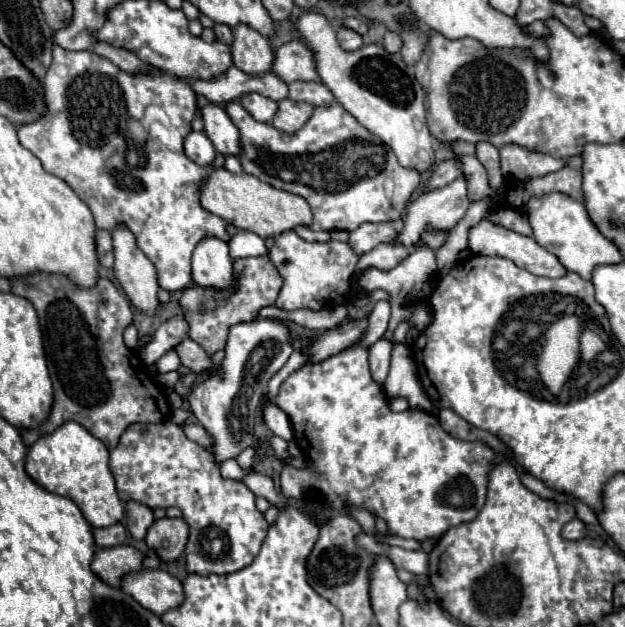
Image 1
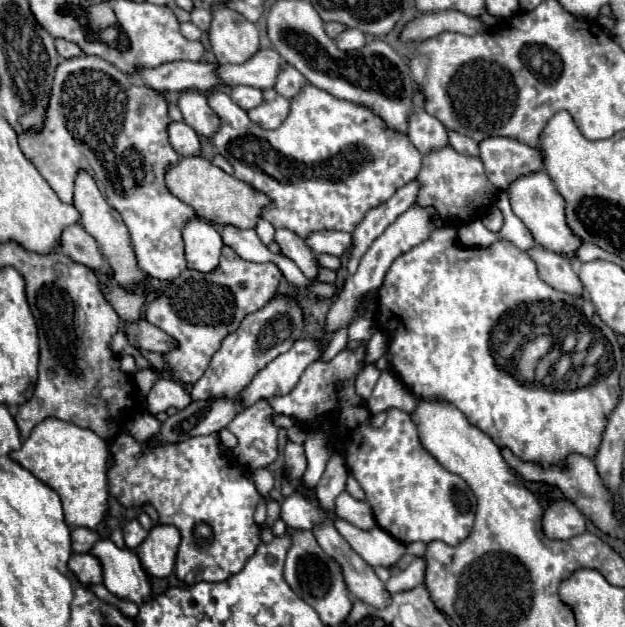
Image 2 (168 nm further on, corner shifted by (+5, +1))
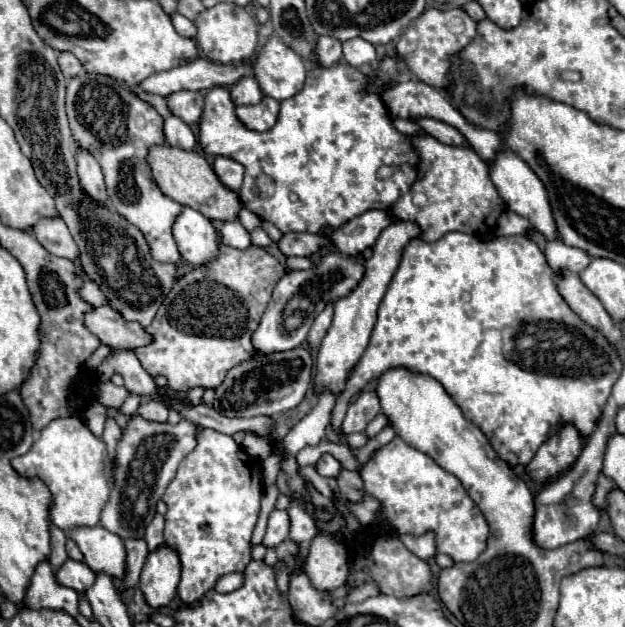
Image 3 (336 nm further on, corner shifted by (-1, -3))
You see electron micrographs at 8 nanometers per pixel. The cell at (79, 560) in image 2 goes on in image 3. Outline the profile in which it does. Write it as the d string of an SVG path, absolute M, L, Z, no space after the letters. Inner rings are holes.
M66 560L58 568L54 578L60 586L74 588L76 592L84 592L94 584L94 572L84 562L74 562L74 560Z

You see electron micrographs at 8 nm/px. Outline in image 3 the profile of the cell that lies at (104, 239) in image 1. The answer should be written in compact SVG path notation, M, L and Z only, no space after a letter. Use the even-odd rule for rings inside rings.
M40 218L34 226L32 232L36 240L54 256L62 256L68 260L78 258L78 246L74 238L70 236L66 224L60 218Z

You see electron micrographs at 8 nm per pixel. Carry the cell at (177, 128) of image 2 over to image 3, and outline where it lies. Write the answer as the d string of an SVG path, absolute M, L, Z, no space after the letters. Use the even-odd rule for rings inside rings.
M170 116L164 120L164 138L170 146L182 148L182 150L192 150L196 146L196 136L192 134L190 126L178 116Z

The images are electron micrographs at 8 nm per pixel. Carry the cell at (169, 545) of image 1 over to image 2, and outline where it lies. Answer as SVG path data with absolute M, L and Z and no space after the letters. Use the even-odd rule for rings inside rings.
M158 524L148 532L148 538L136 548L142 568L156 578L166 578L174 570L174 558L180 546L180 532L174 526Z

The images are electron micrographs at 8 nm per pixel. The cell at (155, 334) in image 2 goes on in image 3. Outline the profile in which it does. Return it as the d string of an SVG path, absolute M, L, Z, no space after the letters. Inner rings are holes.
M96 306L84 318L86 328L110 348L134 350L150 342L150 334L138 322L126 322L110 306Z

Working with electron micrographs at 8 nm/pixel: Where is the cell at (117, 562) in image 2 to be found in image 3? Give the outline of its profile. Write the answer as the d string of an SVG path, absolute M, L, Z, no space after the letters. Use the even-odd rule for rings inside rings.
M102 526L70 528L64 532L74 540L84 554L84 564L94 572L106 572L108 576L122 578L126 572L126 550L120 536L108 532Z

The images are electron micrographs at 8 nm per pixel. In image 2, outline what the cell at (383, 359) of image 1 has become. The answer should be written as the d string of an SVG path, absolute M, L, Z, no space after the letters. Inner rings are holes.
M376 362L366 364L366 368L358 374L358 378L356 378L356 392L358 392L358 396L364 402L370 398L370 394L374 390L374 384L378 382L378 376L380 376L380 370L378 370Z

